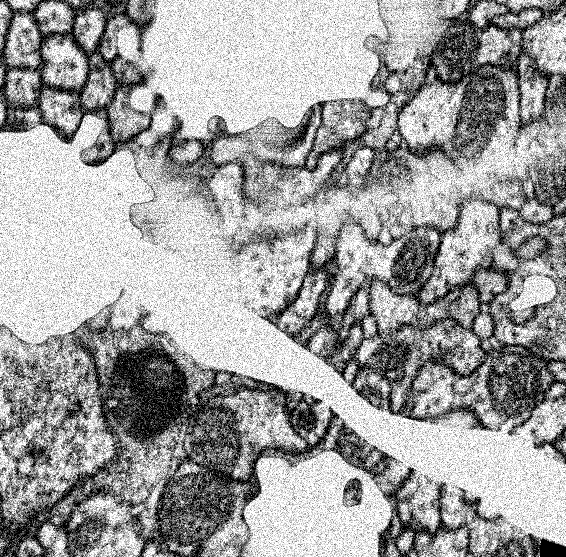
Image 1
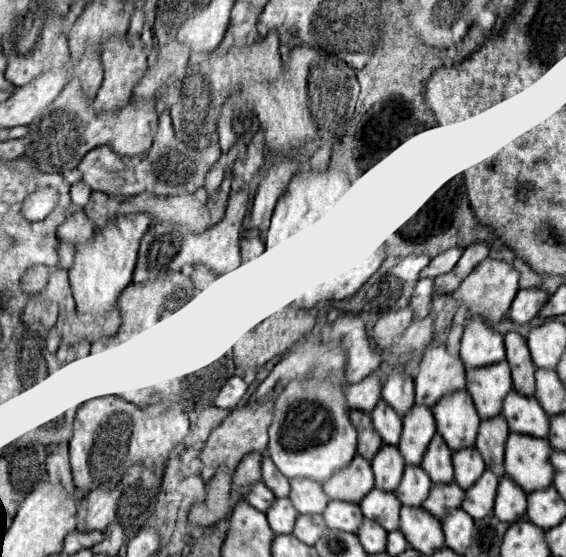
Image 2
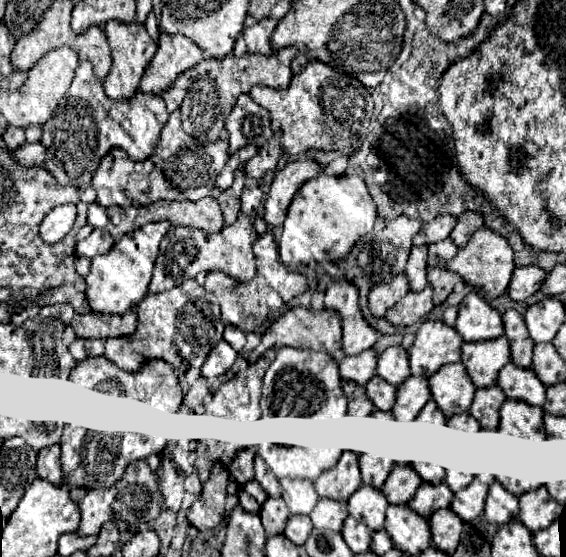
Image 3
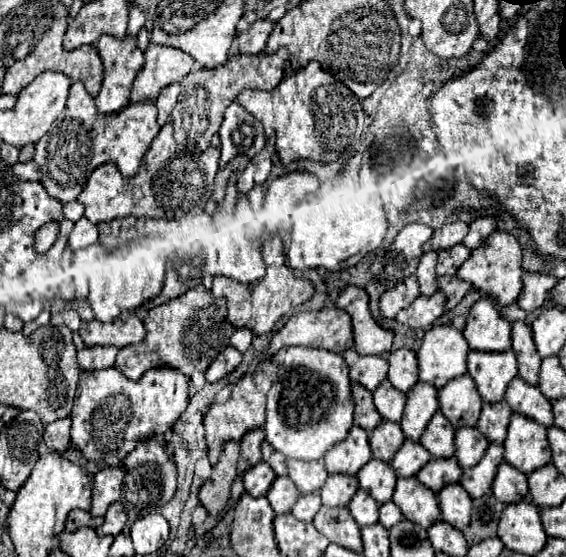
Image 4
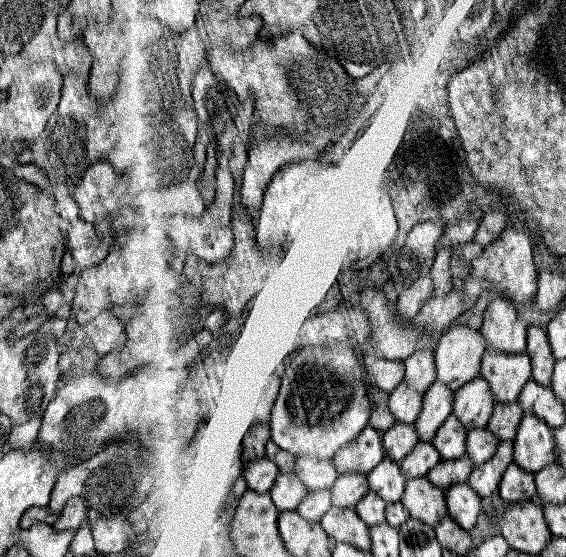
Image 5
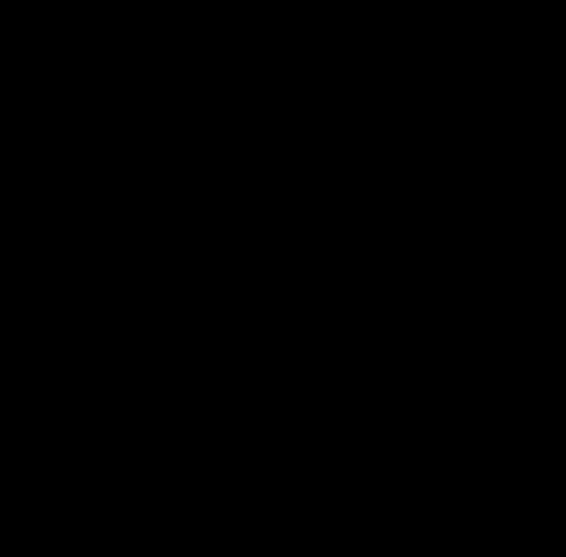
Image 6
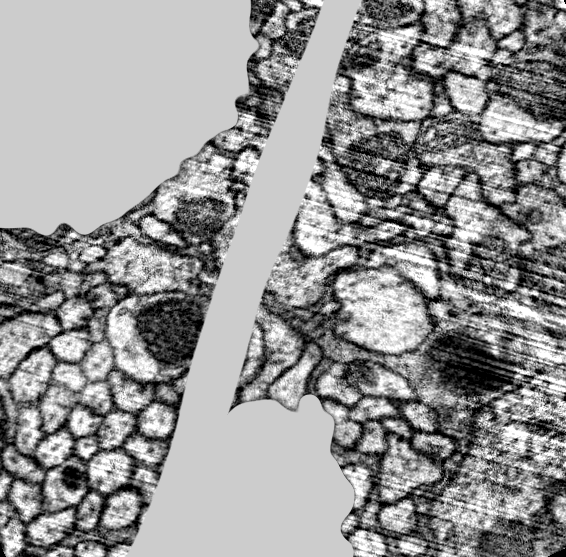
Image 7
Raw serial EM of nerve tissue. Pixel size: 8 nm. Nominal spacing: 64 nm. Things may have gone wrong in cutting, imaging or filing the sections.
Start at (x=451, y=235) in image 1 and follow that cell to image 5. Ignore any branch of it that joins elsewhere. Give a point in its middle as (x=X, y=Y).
(x=126, y=273)

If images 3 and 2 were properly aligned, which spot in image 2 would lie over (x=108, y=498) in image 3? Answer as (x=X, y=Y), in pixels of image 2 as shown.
(x=113, y=493)

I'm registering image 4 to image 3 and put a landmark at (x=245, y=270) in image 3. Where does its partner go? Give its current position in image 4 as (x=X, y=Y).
(x=254, y=281)

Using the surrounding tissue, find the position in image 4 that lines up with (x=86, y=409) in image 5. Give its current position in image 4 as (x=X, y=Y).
(x=113, y=403)

